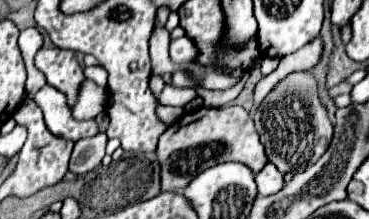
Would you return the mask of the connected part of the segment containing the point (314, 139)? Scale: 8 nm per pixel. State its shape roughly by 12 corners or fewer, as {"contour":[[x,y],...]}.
{"contour":[[312,72],[282,78],[254,112],[268,160],[302,172],[332,124]]}

